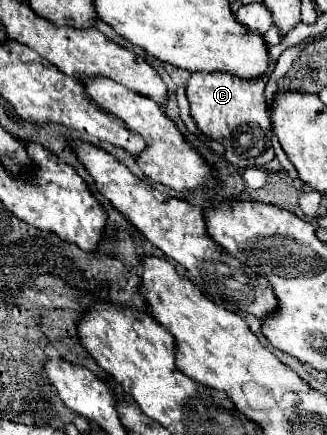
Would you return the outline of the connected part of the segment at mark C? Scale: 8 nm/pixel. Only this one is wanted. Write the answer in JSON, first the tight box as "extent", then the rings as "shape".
{"extent":[186,73,274,167],"shape":[[[192,73],[186,85],[186,97],[190,101],[190,113],[192,119],[196,121],[200,133],[206,137],[222,143],[226,147],[226,159],[236,165],[236,167],[262,167],[274,159],[274,149],[272,143],[268,143],[270,135],[270,117],[266,109],[266,99],[264,99],[264,87],[266,81],[258,79],[256,81],[242,81],[236,79],[234,75],[228,73]]]}

